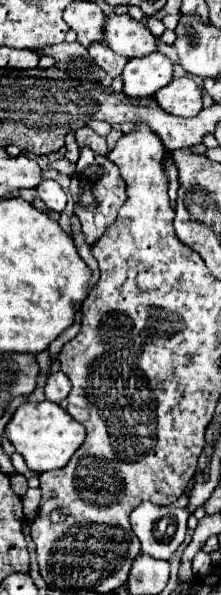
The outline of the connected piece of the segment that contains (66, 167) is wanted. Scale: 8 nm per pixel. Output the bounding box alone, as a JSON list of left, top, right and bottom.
[48,158,76,177]

